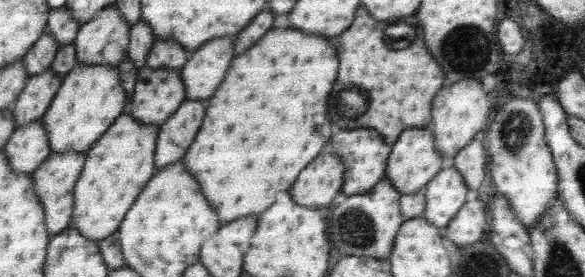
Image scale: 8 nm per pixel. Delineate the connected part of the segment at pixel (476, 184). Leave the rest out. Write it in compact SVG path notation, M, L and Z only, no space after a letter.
M472 141L468 146L464 146L459 154L449 163L464 178L464 184L468 186L470 192L482 189L488 172L488 155L485 144L479 141Z

